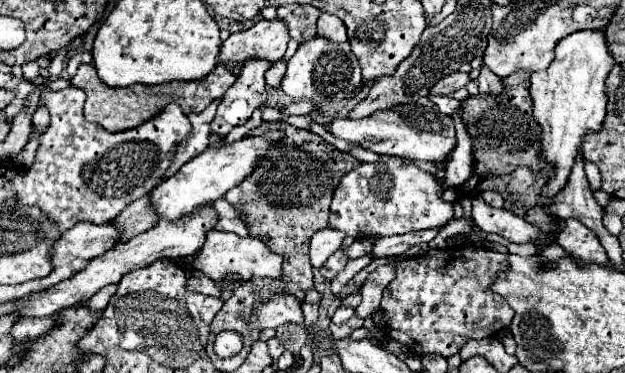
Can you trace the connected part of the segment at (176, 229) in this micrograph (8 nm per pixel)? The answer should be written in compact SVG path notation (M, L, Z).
M210 204L206 208L198 208L198 212L194 212L192 218L182 220L180 224L172 224L168 220L158 222L154 228L134 236L134 240L128 240L126 244L120 244L116 248L110 248L108 252L104 252L102 256L96 256L94 260L90 260L90 264L80 270L78 274L74 274L72 278L44 290L44 292L36 292L36 294L28 294L24 298L20 298L18 302L18 312L16 314L24 314L24 316L36 316L36 318L44 318L50 314L56 314L62 308L68 306L76 306L80 300L94 296L100 288L104 288L106 284L118 284L120 278L124 274L128 274L134 268L144 268L146 264L158 260L158 258L184 258L184 256L192 256L196 254L204 240L206 240L206 232L210 228L214 228L216 224L216 212L214 208L210 208Z

